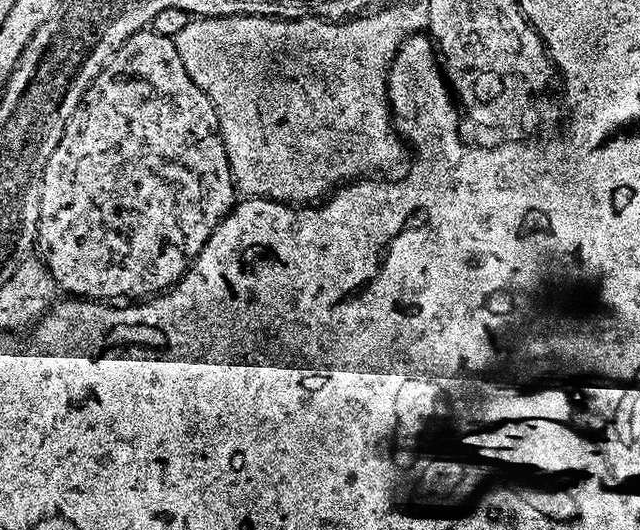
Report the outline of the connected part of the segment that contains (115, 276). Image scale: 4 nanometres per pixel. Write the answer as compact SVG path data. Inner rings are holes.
M145 28L134 36L130 36L125 42L116 50L116 53L105 62L104 67L98 72L98 76L94 79L89 86L84 90L82 100L76 105L76 111L68 117L68 123L64 126L62 132L62 140L58 140L58 144L54 148L54 152L46 160L43 171L40 175L40 219L36 221L36 242L38 243L39 257L47 266L49 272L52 274L53 279L56 281L57 287L61 291L69 290L69 295L72 296L85 296L90 300L144 300L149 296L154 296L159 292L166 290L175 285L175 282L183 278L187 273L189 266L191 266L193 259L196 258L200 249L203 248L206 240L212 234L213 228L223 220L225 214L231 211L234 203L238 198L238 190L234 185L232 176L232 169L228 163L226 156L226 148L224 142L220 139L220 121L216 115L216 109L208 94L202 88L198 88L198 84L194 84L192 77L186 72L186 68L182 64L182 56L178 56L178 48L175 41L171 37L158 33L153 28Z

